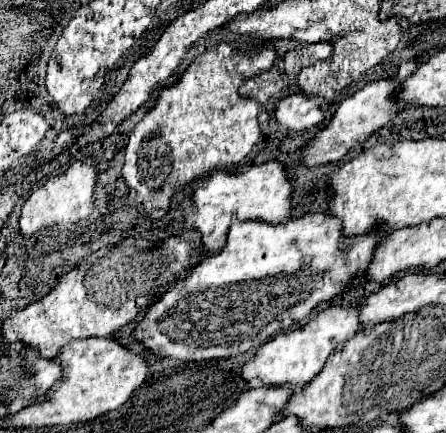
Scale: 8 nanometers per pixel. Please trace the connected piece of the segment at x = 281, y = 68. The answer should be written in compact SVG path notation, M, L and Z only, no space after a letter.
M326 42L320 44L306 44L306 50L292 48L284 52L280 58L276 58L274 66L266 72L262 72L258 78L250 78L240 86L240 96L268 102L270 98L280 98L282 90L290 90L290 84L296 86L296 74L318 60L326 60L332 56L332 48Z

